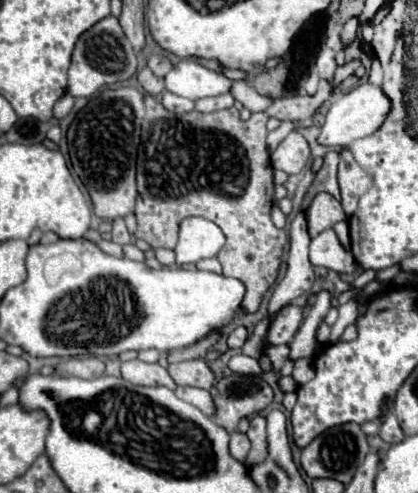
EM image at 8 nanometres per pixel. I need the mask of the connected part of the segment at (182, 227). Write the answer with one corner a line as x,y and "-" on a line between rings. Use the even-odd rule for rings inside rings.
192,215
179,225
178,243
174,246
176,263
168,269
198,269
196,261
204,257
216,257
224,247
224,233
212,221

